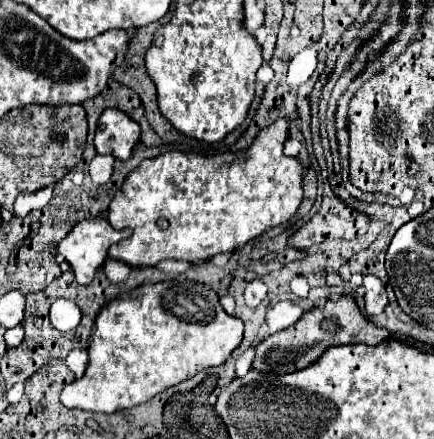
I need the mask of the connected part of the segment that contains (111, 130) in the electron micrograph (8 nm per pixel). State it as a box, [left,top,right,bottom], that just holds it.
[94,108,140,160]

